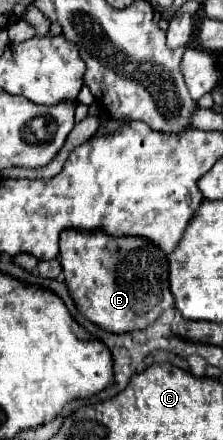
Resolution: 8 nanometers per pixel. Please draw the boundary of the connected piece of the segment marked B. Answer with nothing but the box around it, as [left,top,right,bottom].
[59,230,175,334]

